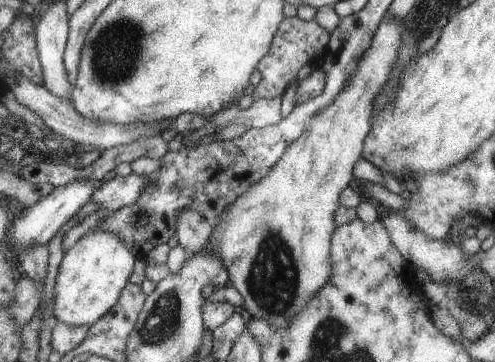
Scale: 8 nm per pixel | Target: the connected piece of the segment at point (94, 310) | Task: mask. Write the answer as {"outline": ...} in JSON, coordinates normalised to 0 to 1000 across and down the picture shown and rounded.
{"outline":[[[194,624],[176,638],[135,696],[109,790],[109,870],[117,892],[180,901],[196,892],[244,823],[275,707],[236,641]]]}

